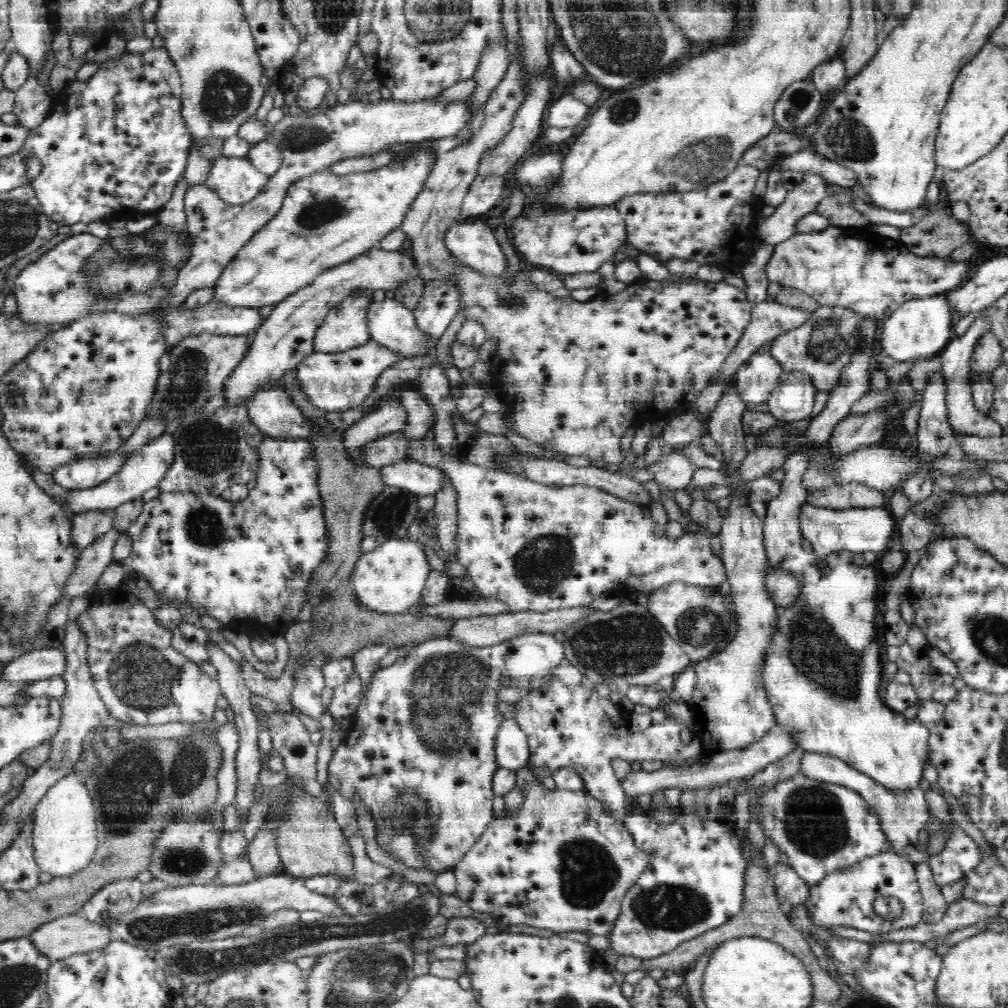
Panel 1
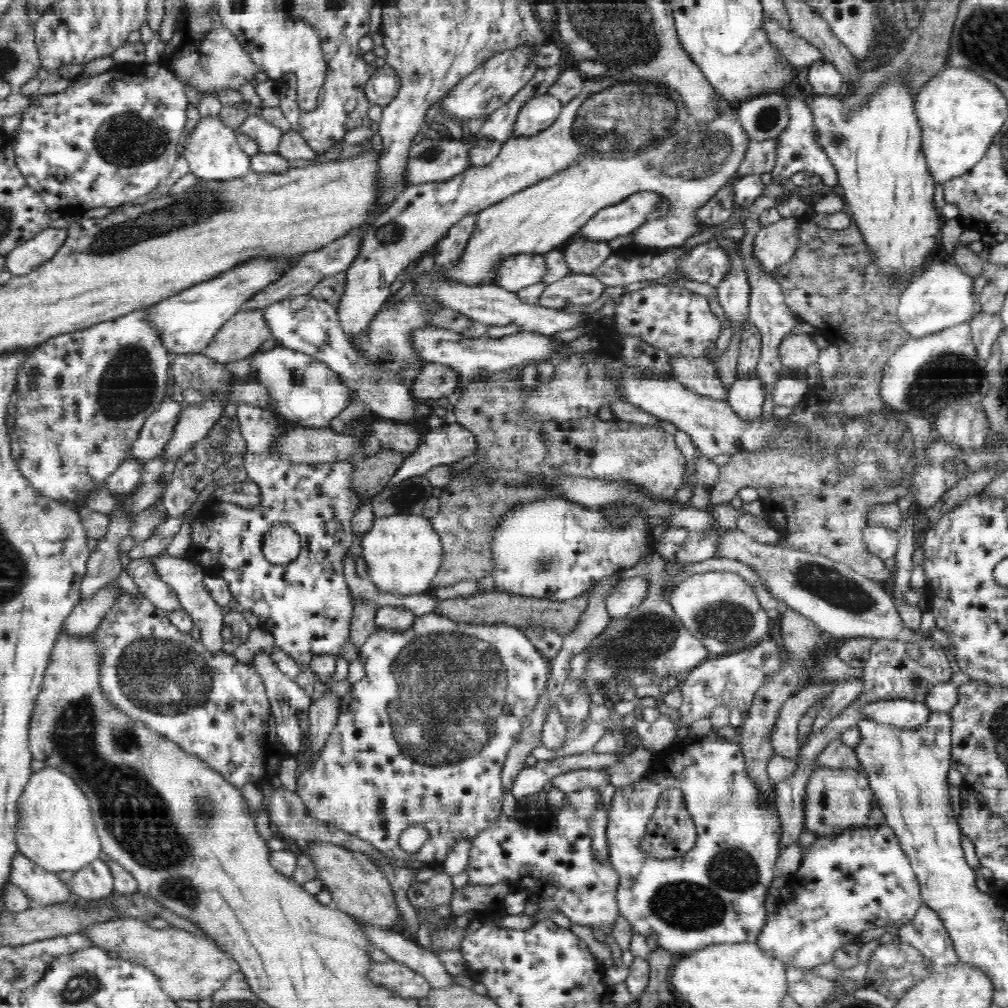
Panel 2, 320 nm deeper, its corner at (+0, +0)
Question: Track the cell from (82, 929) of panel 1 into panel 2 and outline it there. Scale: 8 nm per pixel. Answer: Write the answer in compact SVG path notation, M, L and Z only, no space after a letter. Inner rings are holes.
M123 918L86 927L82 934L94 946L106 952L116 951L123 959L148 967L159 978L160 986L166 994L176 1001L184 999L198 1002L211 997L236 970L228 954L217 948L213 942L180 928L156 930L140 920Z

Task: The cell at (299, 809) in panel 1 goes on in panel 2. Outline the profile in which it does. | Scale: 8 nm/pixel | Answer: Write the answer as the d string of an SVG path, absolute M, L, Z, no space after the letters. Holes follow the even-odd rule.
M311 842L306 855L312 857L319 880L332 894L332 902L338 911L344 912L364 925L386 930L400 929L399 909L384 872L369 857L360 852L346 850L330 842Z

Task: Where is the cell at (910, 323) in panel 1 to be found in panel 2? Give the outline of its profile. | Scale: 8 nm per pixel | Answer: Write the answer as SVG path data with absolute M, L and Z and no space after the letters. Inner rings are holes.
M936 260L925 269L900 293L897 317L904 332L909 337L920 338L930 333L938 333L951 326L959 325L974 316L974 308L978 306L974 297L972 277L962 272L954 262Z

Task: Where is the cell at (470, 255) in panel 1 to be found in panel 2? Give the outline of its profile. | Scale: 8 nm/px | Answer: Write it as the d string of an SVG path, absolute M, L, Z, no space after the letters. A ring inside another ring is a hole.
M514 254L493 267L493 284L517 293L521 288L542 282L546 274L543 254Z

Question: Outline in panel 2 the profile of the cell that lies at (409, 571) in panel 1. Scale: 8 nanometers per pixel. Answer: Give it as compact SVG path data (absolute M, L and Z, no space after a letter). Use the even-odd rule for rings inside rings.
M396 513L375 517L372 528L362 540L363 558L372 582L385 593L413 595L424 593L433 585L434 575L440 570L443 545L431 519L422 515Z

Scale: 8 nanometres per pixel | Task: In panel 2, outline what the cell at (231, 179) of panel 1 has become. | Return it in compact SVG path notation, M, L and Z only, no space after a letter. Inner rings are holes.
M219 116L201 117L196 126L179 144L183 147L183 157L189 162L189 172L200 179L228 181L234 177L244 177L251 172L251 156L246 154L237 141L238 130L222 123Z

